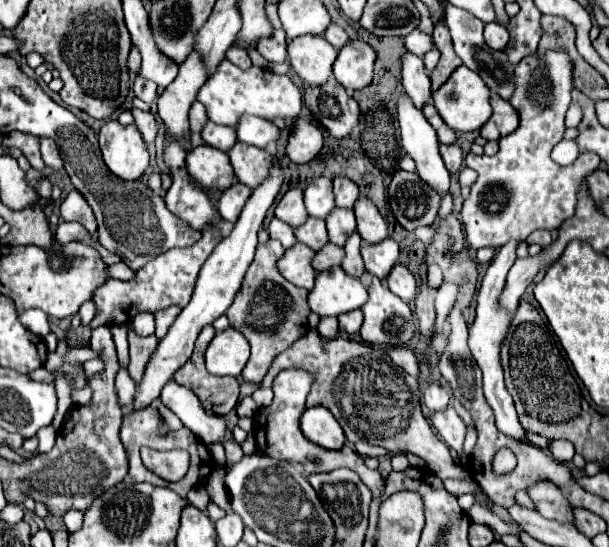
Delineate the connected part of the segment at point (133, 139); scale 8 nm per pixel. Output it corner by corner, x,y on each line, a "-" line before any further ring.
117,120
107,122
99,132
99,146
101,146
101,154
103,154
107,168
121,180
139,180
145,174
149,166
149,152
135,124
121,126

